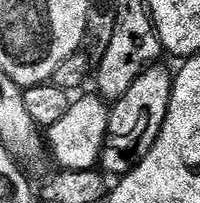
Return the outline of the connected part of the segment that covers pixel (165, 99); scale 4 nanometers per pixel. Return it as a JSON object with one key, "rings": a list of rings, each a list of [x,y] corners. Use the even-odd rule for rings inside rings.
{"rings":[[[162,63],[151,64],[130,85],[130,89],[115,100],[109,110],[108,133],[100,158],[100,167],[105,174],[112,177],[127,175],[150,151],[165,124],[166,113],[169,112],[173,78],[171,70],[168,71]]]}

